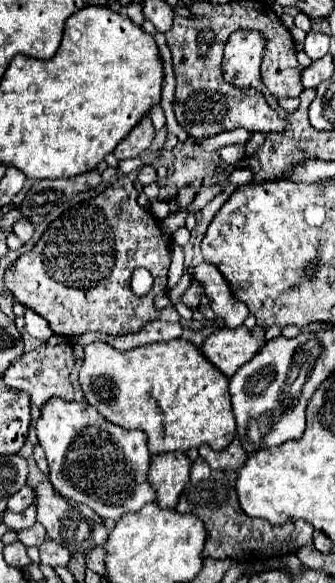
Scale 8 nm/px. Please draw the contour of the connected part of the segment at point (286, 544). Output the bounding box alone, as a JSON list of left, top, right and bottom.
[178,458,312,562]

